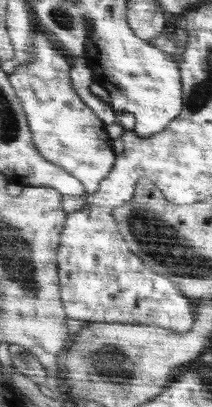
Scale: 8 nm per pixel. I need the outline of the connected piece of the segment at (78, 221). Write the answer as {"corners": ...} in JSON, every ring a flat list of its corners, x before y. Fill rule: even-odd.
{"corners":[[87,205,67,214,57,258,63,307,68,318,88,323,159,325,163,329,167,327,173,333,181,334,189,333,191,327,195,325,195,318,191,313,191,301,181,293,179,287,175,287,175,283,165,279,166,276,151,271,137,255,129,251,111,210,106,207]]}

